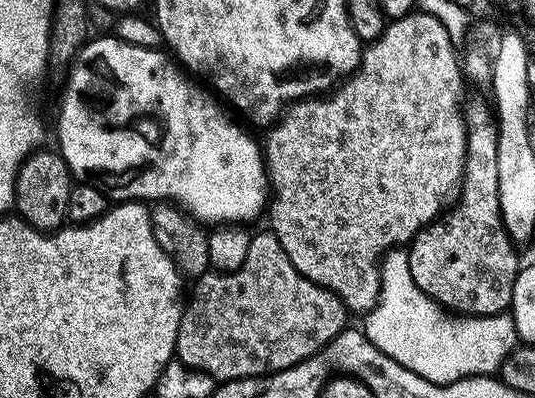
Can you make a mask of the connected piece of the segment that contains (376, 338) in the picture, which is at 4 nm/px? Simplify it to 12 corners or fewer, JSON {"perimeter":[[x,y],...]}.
{"perimeter":[[381,259],[364,322],[384,354],[432,382],[496,375],[512,313],[454,316]]}

